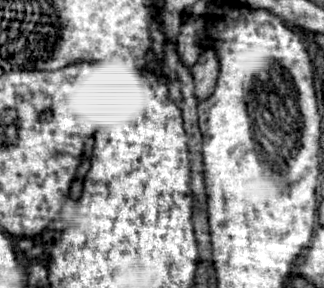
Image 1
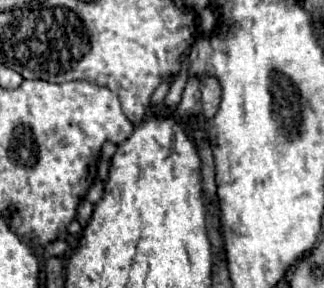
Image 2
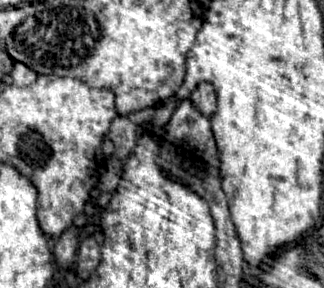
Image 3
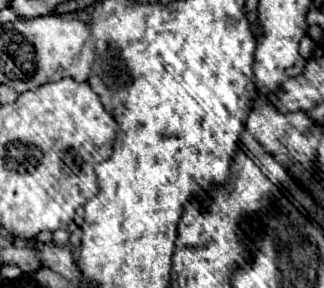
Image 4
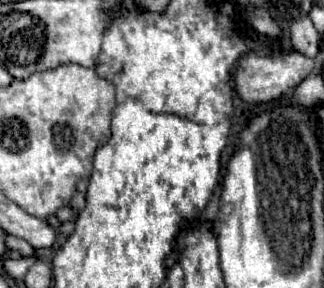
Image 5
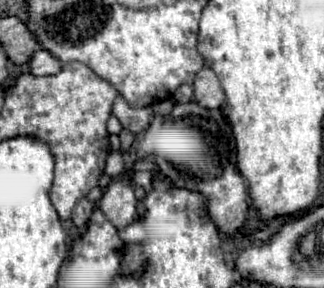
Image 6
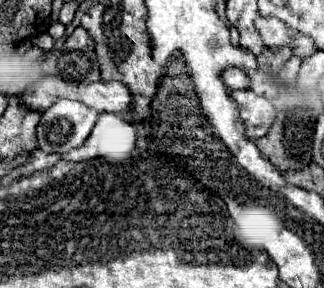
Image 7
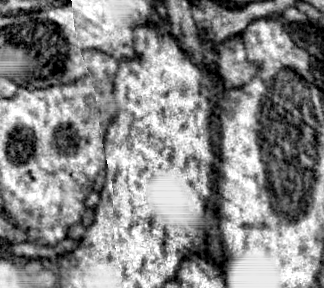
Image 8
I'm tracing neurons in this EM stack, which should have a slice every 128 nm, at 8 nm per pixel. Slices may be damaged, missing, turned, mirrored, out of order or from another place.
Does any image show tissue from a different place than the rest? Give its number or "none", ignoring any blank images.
7

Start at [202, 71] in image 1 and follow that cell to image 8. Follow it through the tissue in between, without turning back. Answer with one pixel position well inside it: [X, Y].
[235, 71]

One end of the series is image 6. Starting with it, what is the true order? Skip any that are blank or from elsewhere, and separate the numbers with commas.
6, 3, 2, 1, 8, 5, 4

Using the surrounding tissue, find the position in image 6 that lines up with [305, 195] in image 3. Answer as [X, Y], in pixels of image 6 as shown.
[314, 181]

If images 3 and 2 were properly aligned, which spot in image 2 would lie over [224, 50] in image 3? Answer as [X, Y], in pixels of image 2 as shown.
[221, 58]

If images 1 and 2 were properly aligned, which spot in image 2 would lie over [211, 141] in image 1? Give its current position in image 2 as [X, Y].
[223, 154]

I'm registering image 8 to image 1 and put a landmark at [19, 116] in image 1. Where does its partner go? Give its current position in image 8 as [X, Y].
[35, 136]

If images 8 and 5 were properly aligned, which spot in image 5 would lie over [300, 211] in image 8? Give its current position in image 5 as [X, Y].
[297, 230]

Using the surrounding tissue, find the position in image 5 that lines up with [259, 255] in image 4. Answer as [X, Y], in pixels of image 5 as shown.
[253, 237]

